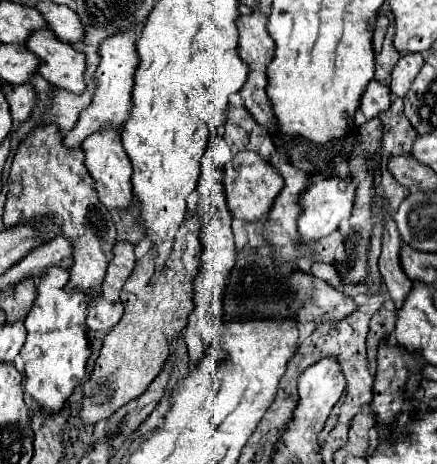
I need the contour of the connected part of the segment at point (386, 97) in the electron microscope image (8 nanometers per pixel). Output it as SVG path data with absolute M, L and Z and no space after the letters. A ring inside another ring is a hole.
M372 79L370 85L364 89L362 93L362 101L360 101L360 111L366 119L376 117L378 113L382 113L384 109L388 109L392 103L392 93L390 93L390 85Z

